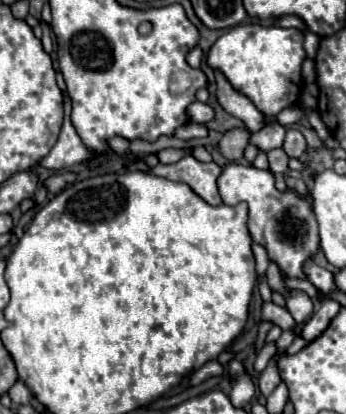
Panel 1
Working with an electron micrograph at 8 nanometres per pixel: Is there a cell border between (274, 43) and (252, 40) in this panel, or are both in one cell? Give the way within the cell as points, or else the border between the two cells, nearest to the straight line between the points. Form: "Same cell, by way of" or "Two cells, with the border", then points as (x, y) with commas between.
Same cell, by way of (265, 57)

